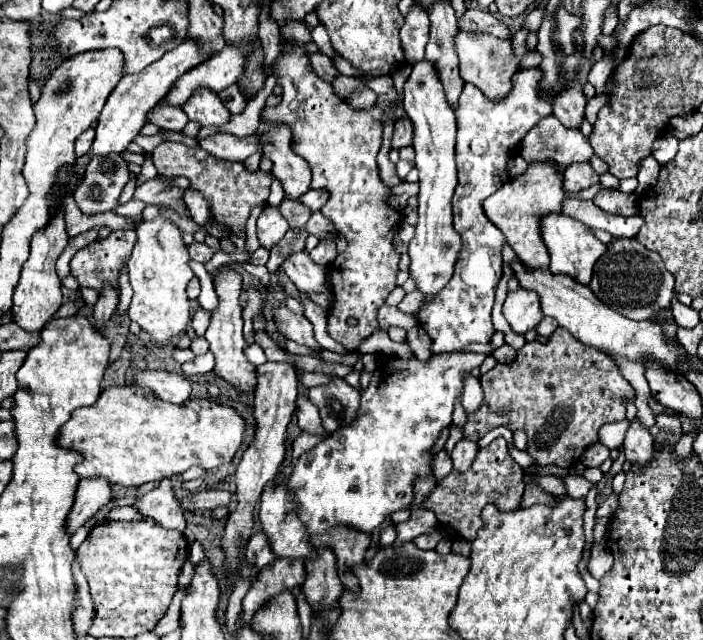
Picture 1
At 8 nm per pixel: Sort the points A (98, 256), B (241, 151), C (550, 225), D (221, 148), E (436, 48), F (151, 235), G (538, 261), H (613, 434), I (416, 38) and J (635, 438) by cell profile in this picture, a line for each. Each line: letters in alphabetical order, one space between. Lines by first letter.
A
B D
C
E
F
G
H
I
J

